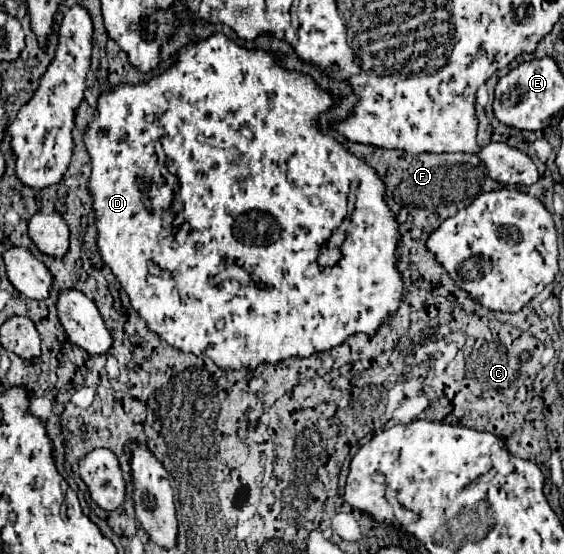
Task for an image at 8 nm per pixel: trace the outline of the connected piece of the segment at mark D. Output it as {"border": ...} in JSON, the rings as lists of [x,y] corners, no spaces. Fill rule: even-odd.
{"border":[[[217,32],[209,38],[191,38],[187,46],[183,46],[181,50],[175,52],[175,60],[171,64],[171,68],[167,68],[163,74],[159,76],[153,76],[149,82],[145,84],[119,84],[115,88],[111,88],[109,92],[101,92],[99,100],[97,100],[97,114],[93,116],[93,120],[89,122],[85,134],[83,134],[83,142],[87,146],[87,152],[91,156],[91,178],[89,178],[89,192],[93,196],[93,210],[95,210],[95,230],[97,230],[97,250],[103,258],[103,262],[113,270],[113,274],[119,278],[119,284],[121,288],[129,294],[131,298],[131,306],[133,310],[147,322],[147,328],[151,332],[155,332],[163,342],[167,342],[169,346],[173,346],[175,350],[179,352],[185,352],[185,354],[195,354],[195,356],[205,356],[205,358],[211,358],[221,370],[229,372],[229,370],[239,370],[239,368],[247,368],[247,370],[255,370],[259,364],[277,364],[285,358],[307,358],[307,356],[317,356],[317,354],[323,354],[335,346],[341,346],[347,338],[351,338],[353,334],[367,334],[367,336],[375,336],[379,332],[379,328],[387,322],[389,316],[393,316],[397,312],[397,308],[401,306],[401,302],[405,300],[407,296],[407,288],[403,284],[403,276],[397,268],[399,264],[399,242],[401,242],[401,232],[399,232],[399,222],[395,218],[395,214],[391,212],[389,204],[385,202],[385,184],[378,174],[366,163],[357,158],[353,152],[349,152],[343,144],[339,144],[333,136],[321,132],[317,128],[317,120],[319,120],[319,114],[331,110],[335,104],[339,104],[339,96],[333,96],[329,90],[321,88],[309,74],[303,74],[303,72],[297,72],[297,70],[289,70],[285,66],[281,66],[281,60],[275,52],[269,52],[269,50],[247,50],[239,44],[235,44],[233,40],[229,40],[223,32]],[[357,170],[358,174],[358,189],[356,191],[356,202],[353,213],[351,214],[351,225],[347,229],[347,240],[345,240],[345,246],[343,246],[343,258],[339,260],[337,266],[333,268],[319,268],[317,266],[317,256],[319,256],[319,250],[321,246],[325,246],[331,238],[333,232],[337,232],[337,228],[343,224],[345,216],[347,216],[347,196],[349,196],[349,184],[357,178],[355,174]],[[183,224],[189,226],[189,232],[187,232],[187,240],[185,242],[179,242],[177,236],[183,228]]]}

